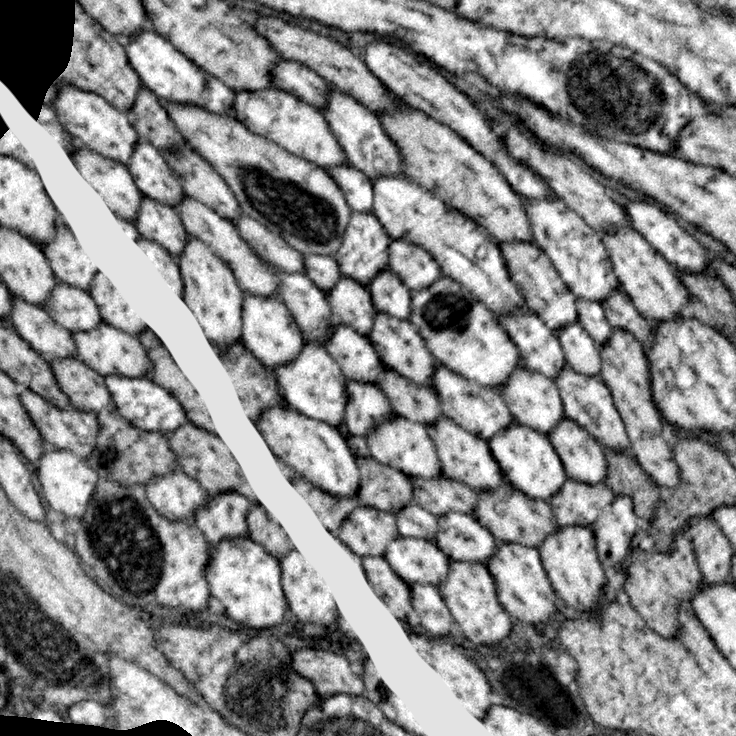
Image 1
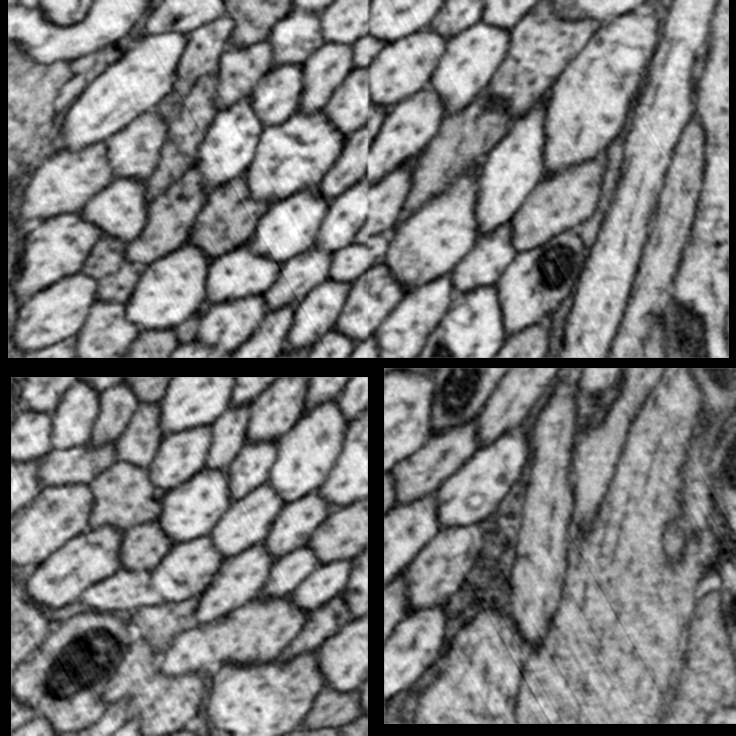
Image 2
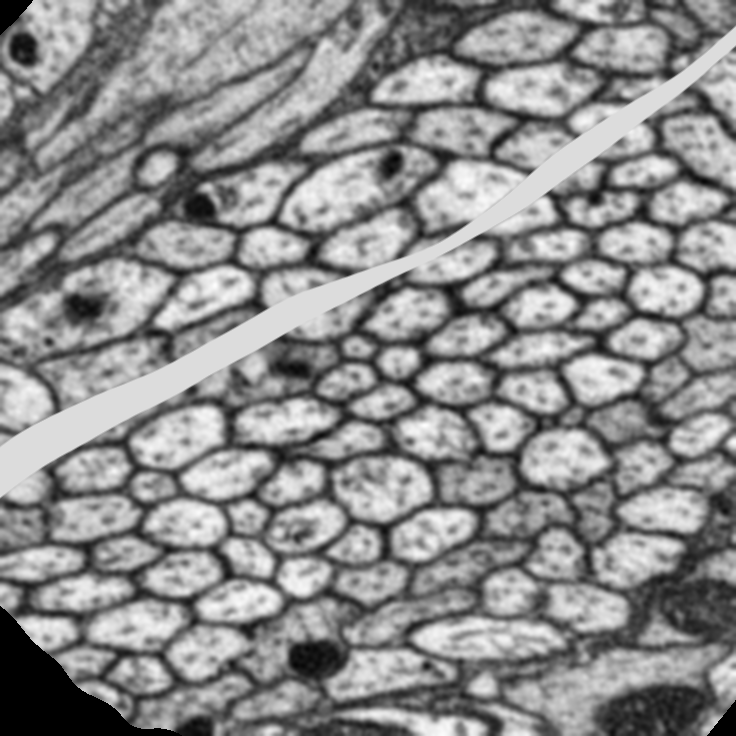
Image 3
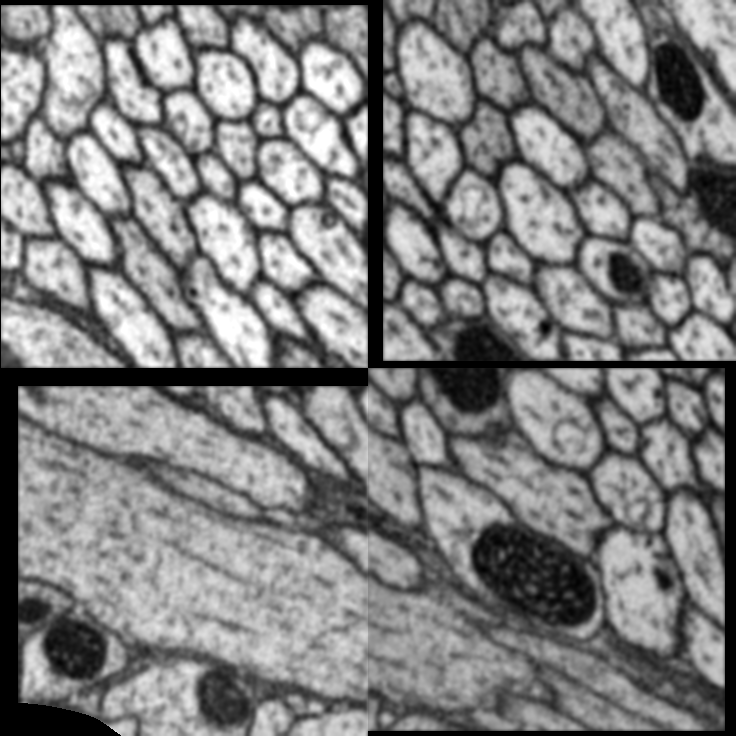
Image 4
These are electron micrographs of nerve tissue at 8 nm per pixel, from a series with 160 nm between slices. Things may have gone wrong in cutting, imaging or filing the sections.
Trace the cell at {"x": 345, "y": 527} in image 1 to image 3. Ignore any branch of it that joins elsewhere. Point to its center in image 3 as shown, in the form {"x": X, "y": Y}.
{"x": 642, "y": 464}

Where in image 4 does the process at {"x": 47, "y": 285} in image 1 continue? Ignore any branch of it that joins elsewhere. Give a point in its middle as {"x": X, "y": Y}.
{"x": 668, "y": 297}

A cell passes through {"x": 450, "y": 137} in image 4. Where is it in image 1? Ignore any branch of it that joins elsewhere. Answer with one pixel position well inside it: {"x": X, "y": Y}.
{"x": 313, "y": 384}

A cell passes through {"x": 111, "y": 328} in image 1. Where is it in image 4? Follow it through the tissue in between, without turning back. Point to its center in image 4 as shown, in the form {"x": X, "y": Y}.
{"x": 602, "y": 213}

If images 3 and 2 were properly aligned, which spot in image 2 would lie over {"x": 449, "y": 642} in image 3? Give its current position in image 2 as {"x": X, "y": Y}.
{"x": 125, "y": 92}

